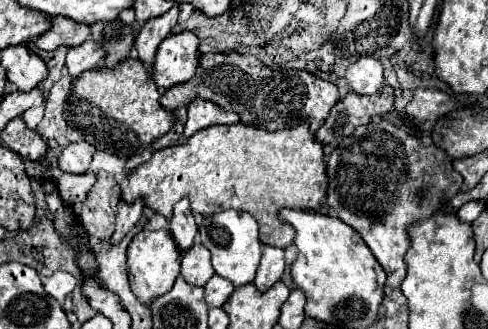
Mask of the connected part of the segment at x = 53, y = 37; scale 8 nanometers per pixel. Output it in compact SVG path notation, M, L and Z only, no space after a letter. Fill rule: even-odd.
M53 17L53 27L37 37L37 47L45 51L53 51L59 45L75 47L81 45L91 35L91 27L85 23L71 23L71 19Z

